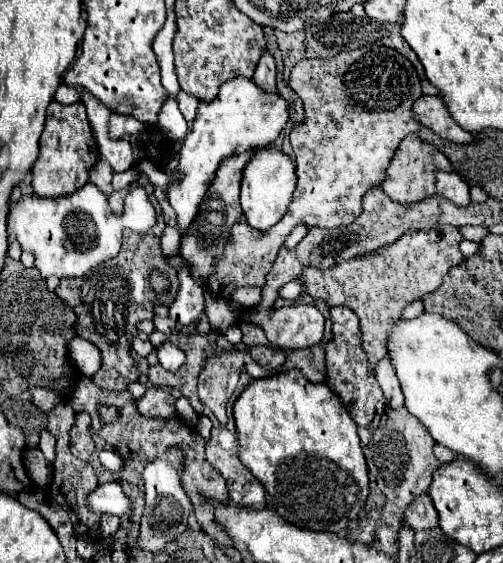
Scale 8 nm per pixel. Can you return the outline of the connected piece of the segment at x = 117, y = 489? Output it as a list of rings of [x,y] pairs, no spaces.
[[[116,482],[98,484],[98,488],[86,496],[86,506],[90,512],[98,516],[112,514],[122,518],[132,514],[132,500],[124,494],[122,486]]]

